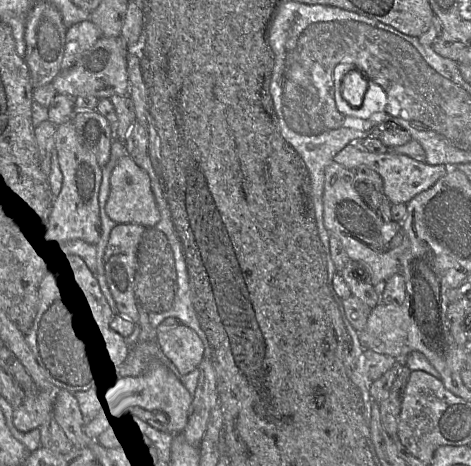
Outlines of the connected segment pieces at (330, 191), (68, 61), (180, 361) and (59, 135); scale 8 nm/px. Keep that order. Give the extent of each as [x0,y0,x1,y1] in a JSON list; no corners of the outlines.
[[323,162,409,287],[61,19,100,71],[156,324,204,375],[50,121,102,246]]

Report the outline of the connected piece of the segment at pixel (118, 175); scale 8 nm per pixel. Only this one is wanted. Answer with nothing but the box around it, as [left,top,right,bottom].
[105,154,160,227]

